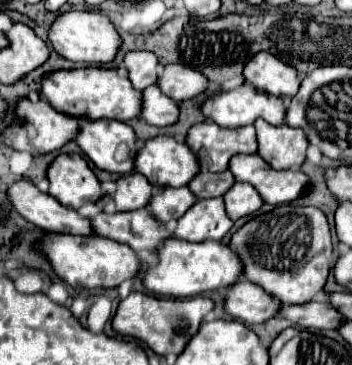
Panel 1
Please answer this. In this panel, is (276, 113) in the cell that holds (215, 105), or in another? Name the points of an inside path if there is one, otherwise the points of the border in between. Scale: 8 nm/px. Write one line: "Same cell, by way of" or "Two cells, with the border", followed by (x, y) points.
Same cell, by way of (233, 102), (271, 108)

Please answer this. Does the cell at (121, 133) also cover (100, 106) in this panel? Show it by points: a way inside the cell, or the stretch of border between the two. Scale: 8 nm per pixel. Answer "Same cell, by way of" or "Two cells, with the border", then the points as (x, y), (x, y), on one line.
Two cells, with the border (80, 119), (83, 118), (99, 120), (102, 118), (107, 118), (112, 120), (119, 120), (126, 123)

